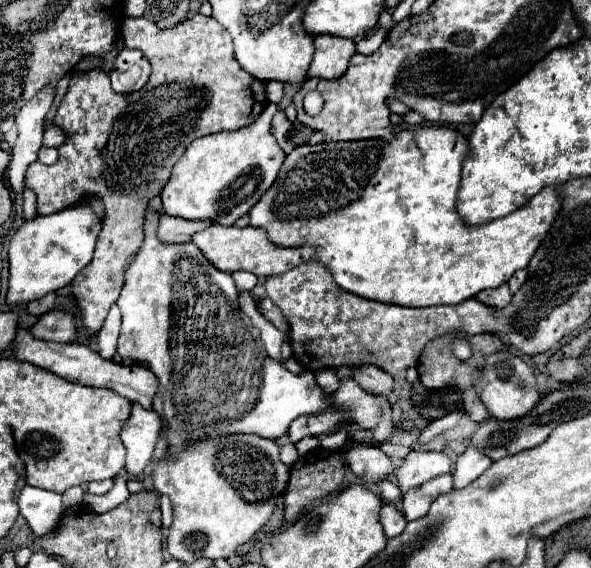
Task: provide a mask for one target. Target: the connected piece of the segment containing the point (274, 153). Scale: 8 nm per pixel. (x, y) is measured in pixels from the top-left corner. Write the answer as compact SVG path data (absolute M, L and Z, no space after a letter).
M267 103L253 125L239 131L219 131L193 141L161 191L163 211L183 219L211 219L217 225L235 225L241 215L249 213L273 185L285 161L283 149L269 131L275 111L277 105Z

